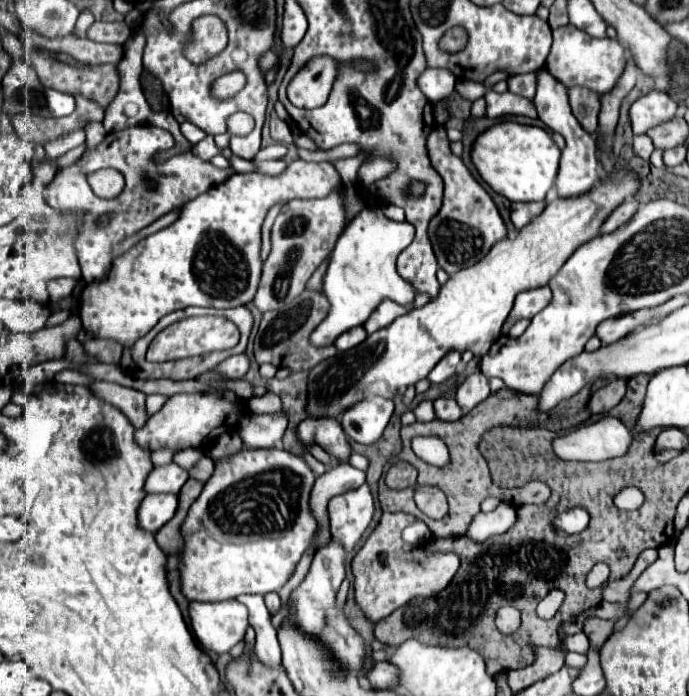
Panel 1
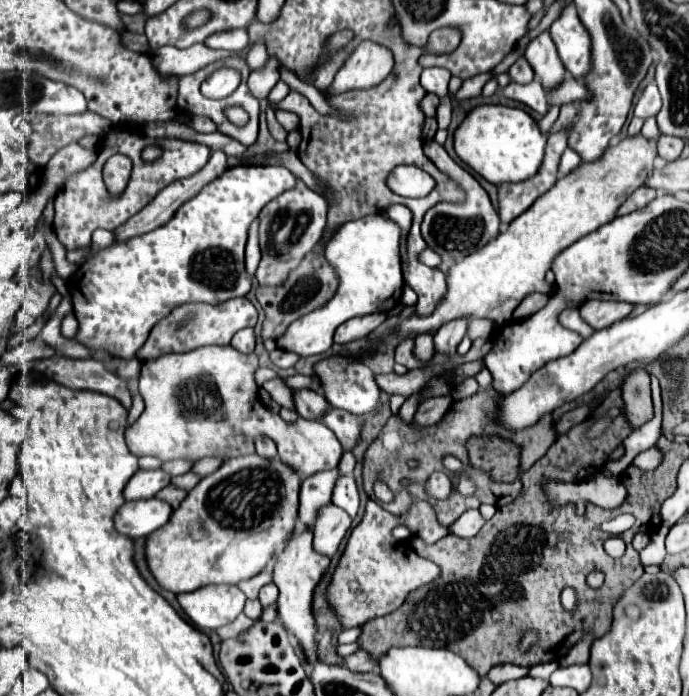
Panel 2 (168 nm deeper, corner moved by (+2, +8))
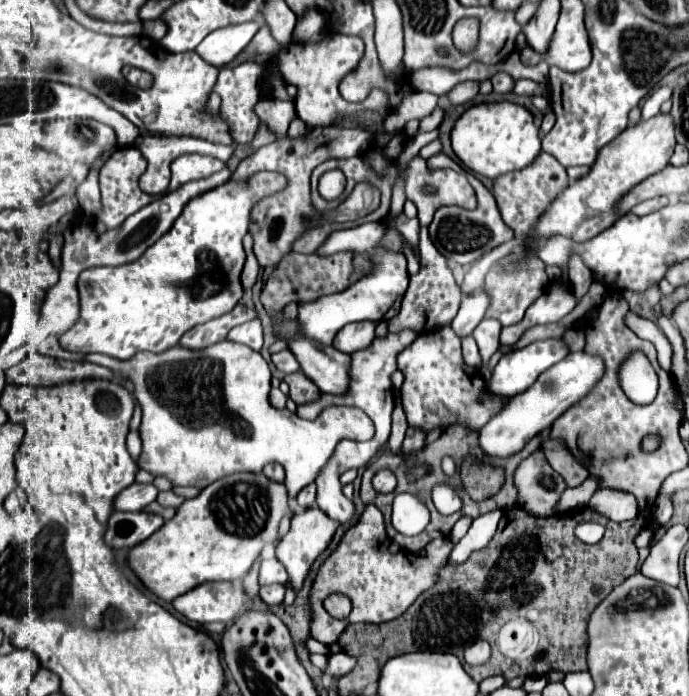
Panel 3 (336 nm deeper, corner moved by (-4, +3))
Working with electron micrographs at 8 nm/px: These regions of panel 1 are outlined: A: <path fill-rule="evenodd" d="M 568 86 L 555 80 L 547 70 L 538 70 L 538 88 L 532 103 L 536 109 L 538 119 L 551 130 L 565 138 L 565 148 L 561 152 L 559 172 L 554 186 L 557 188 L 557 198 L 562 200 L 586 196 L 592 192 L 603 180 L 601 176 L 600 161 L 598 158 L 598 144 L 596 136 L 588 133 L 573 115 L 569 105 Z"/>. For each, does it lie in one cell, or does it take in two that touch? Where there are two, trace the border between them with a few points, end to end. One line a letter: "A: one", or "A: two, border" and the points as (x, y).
A: one

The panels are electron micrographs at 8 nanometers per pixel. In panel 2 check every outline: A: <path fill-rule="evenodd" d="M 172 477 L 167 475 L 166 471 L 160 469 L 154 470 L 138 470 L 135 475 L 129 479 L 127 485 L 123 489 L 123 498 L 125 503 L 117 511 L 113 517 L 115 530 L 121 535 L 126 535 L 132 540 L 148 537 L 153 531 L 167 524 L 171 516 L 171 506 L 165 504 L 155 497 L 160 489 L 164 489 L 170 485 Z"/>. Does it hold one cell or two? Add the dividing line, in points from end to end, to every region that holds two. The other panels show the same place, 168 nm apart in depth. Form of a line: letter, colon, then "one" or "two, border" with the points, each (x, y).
A: two, border (154, 497), (128, 500), (126, 502)

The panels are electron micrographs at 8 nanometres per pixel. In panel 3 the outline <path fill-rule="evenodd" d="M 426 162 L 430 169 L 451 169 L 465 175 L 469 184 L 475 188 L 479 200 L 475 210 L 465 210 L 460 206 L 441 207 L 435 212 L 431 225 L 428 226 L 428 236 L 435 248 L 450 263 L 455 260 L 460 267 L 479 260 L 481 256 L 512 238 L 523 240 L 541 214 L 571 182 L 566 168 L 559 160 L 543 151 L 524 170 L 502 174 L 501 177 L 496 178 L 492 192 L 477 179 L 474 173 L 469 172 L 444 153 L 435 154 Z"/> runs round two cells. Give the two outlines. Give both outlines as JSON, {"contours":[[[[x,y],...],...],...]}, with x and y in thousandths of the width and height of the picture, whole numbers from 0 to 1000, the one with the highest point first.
{"contours":[[[[785,218],[761,244],[729,250],[716,263],[714,277],[730,319],[746,333],[746,342],[761,343],[781,313],[827,263],[821,241],[801,221]]],[[[644,220],[628,223],[618,233],[624,243],[655,243],[665,250],[675,251],[681,264],[689,270],[689,279],[695,287],[689,302],[675,302],[668,296],[646,296],[631,305],[626,323],[621,325],[621,339],[646,372],[650,372],[653,378],[660,374],[668,384],[673,384],[675,379],[695,374],[698,368],[716,361],[726,351],[746,342],[745,330],[729,316],[716,277],[692,257],[688,249],[681,247]]]]}

